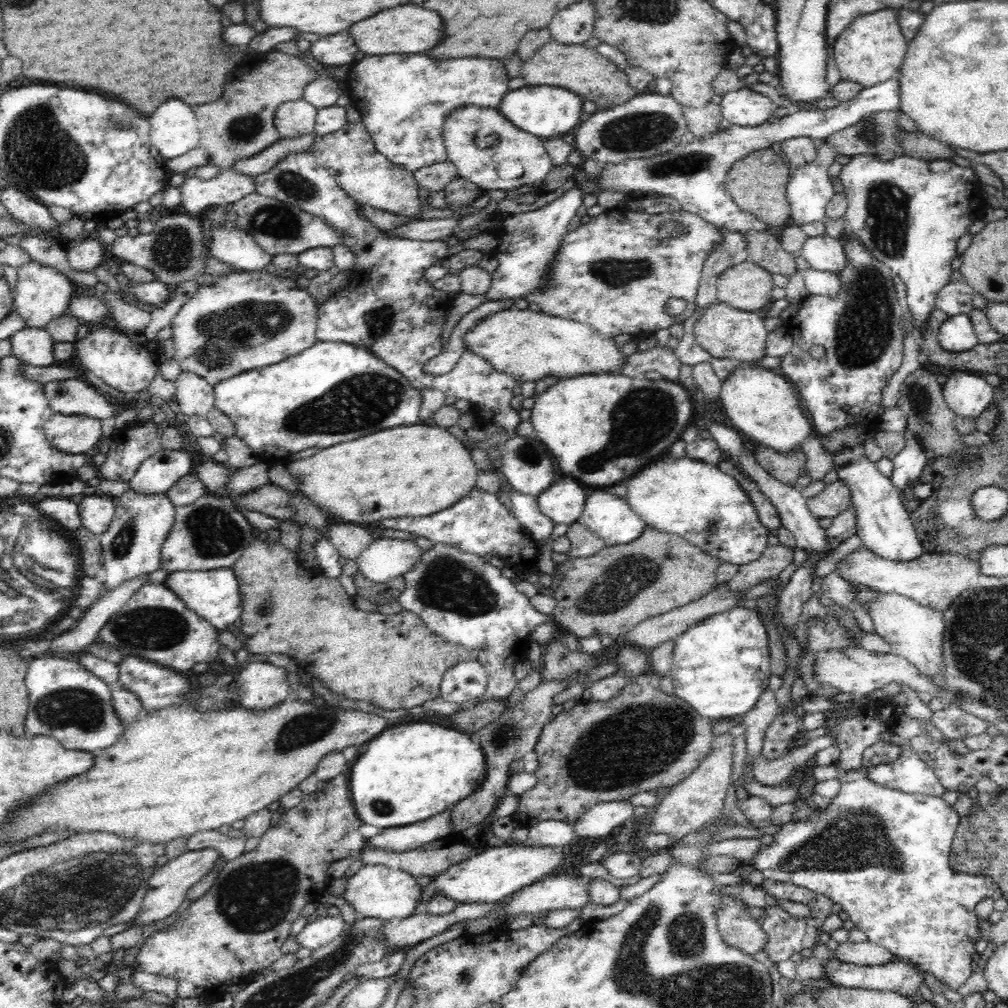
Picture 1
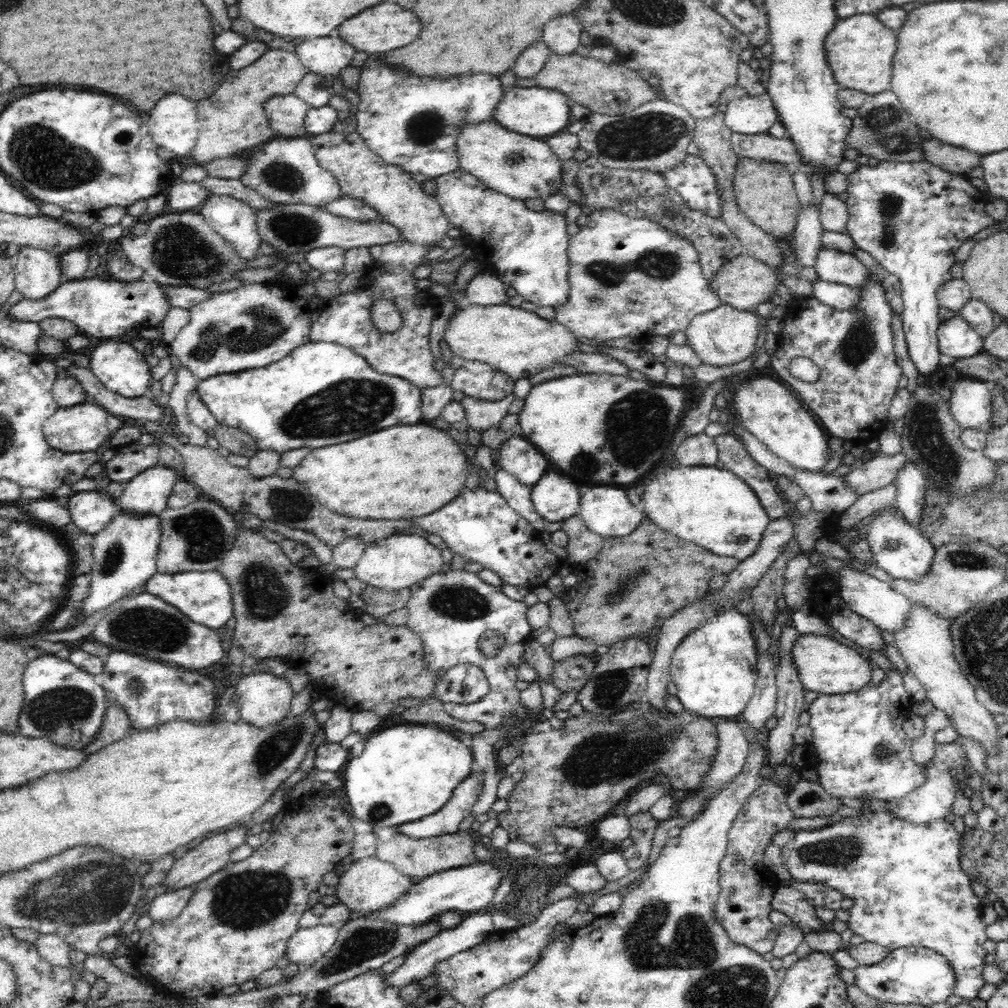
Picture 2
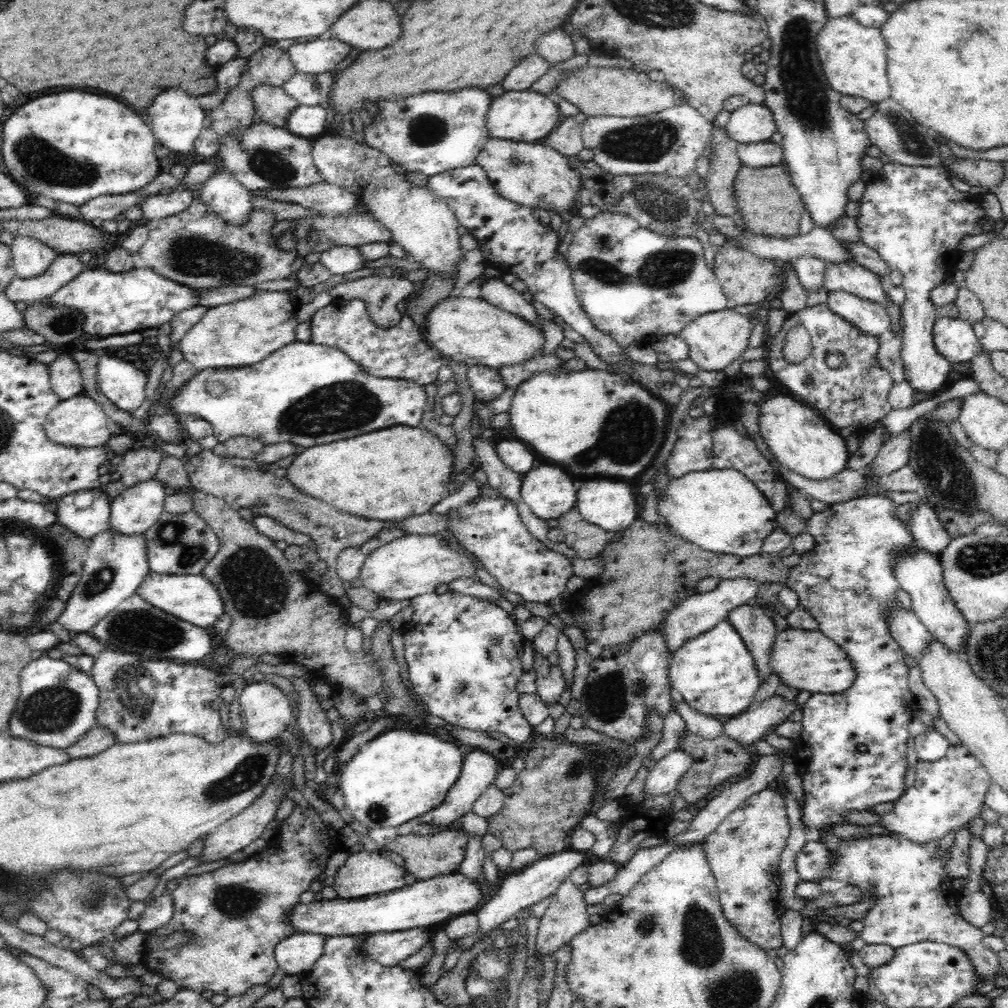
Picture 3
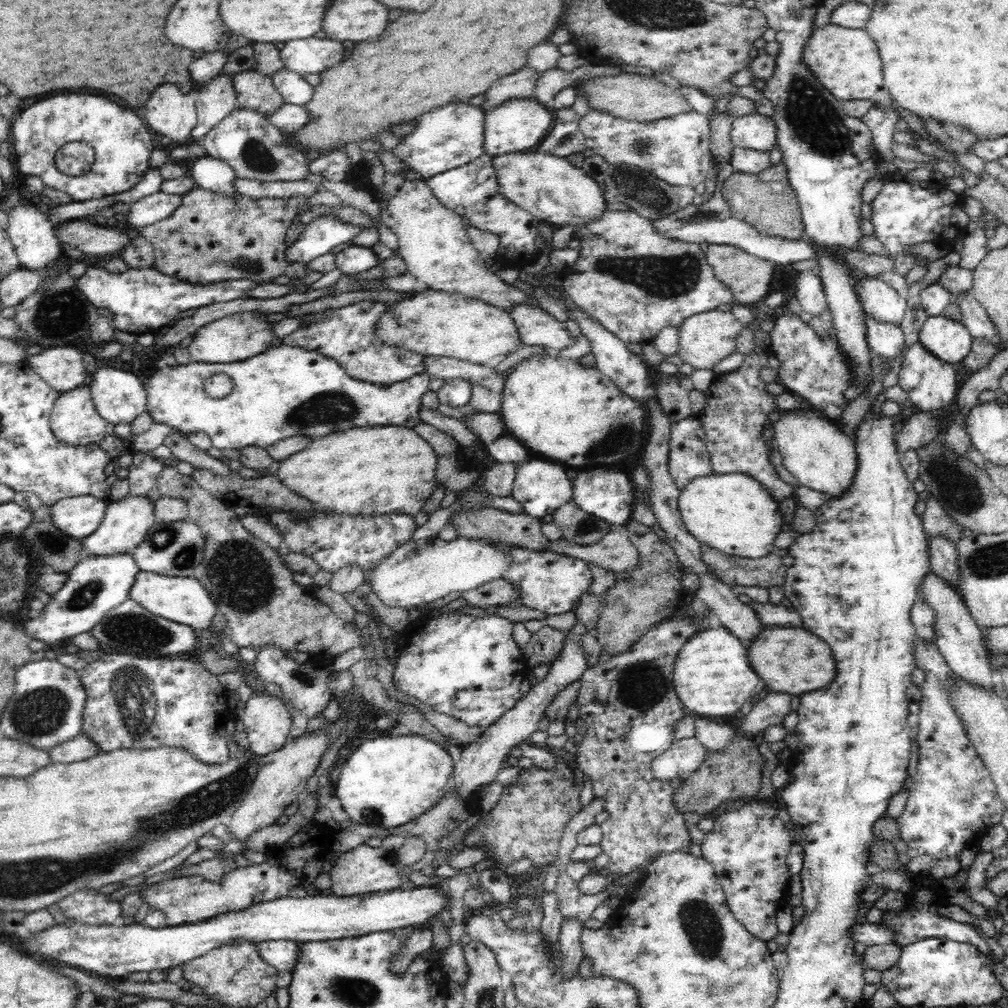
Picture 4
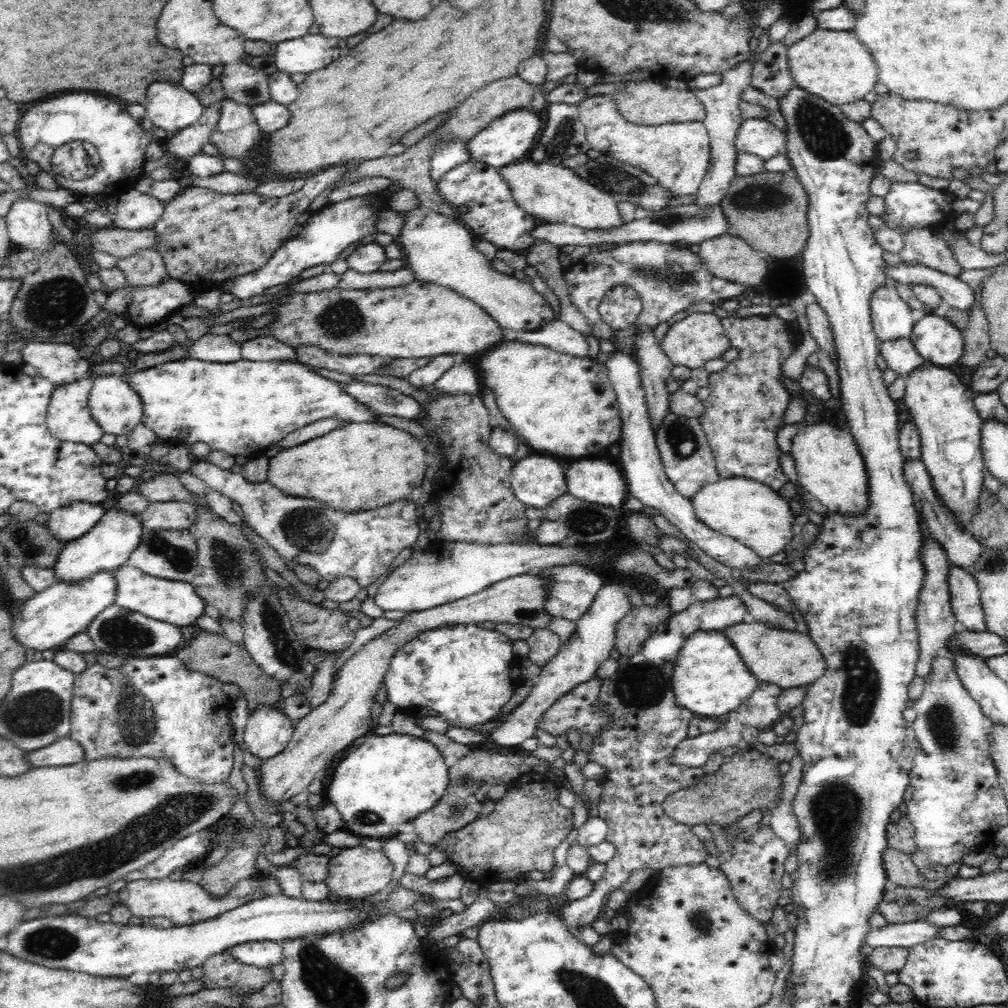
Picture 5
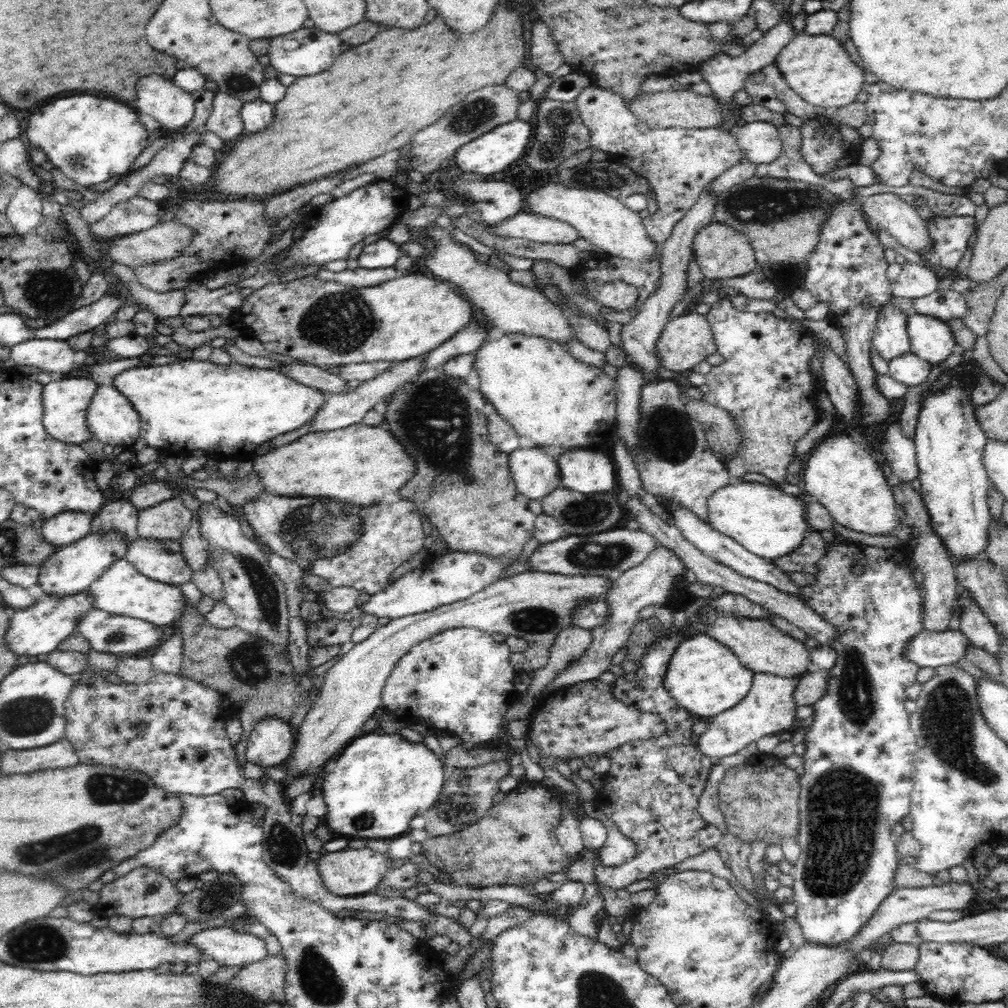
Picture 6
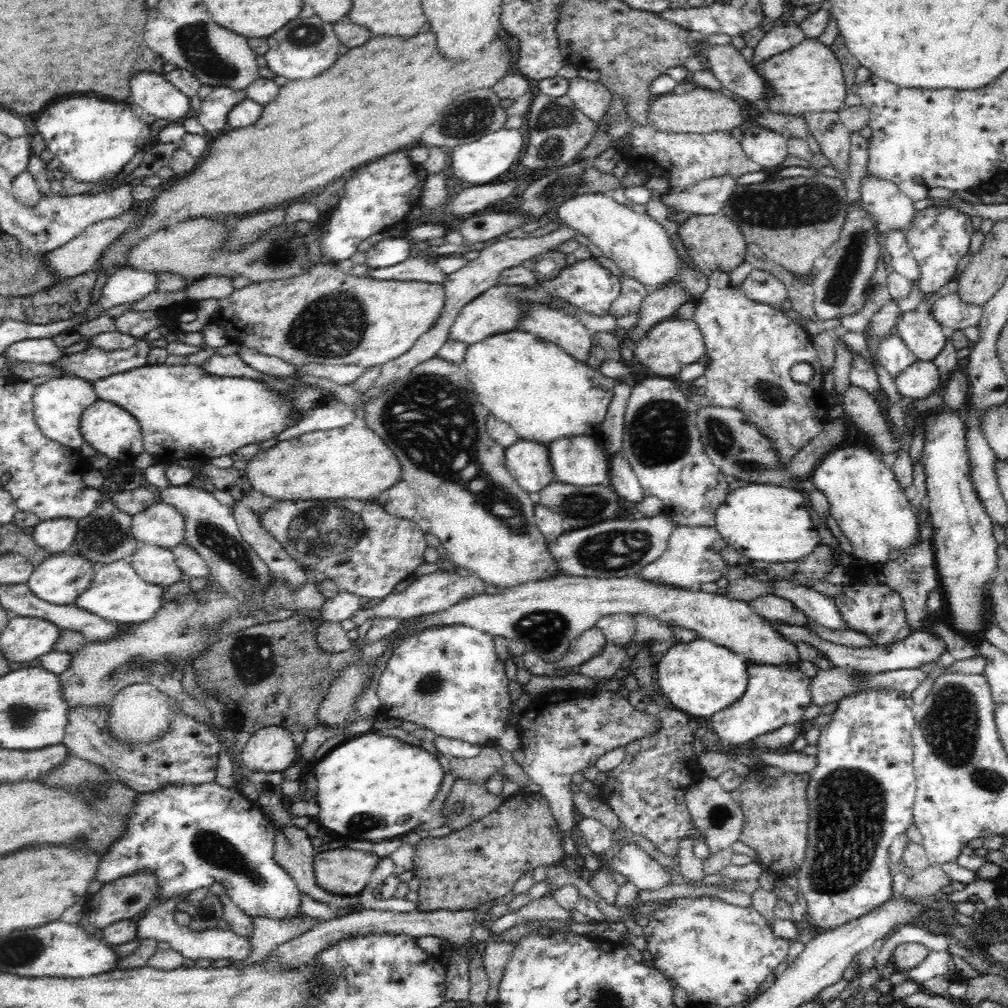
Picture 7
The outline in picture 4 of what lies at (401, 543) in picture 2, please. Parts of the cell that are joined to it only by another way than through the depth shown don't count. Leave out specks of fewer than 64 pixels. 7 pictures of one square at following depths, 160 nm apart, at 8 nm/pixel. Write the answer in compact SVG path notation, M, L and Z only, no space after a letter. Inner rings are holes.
M434 536L417 541L408 540L388 554L374 570L367 573L372 590L386 606L408 609L427 605L452 592L466 592L486 582L502 578L512 559L506 551L478 539L458 537L446 542Z

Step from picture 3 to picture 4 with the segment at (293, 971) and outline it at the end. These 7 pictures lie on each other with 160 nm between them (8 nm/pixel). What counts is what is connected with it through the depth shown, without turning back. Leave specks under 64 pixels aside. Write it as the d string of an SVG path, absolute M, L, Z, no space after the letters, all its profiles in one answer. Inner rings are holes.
M266 940L257 942L256 948L264 963L278 970L291 971L300 958L301 944L302 942L291 940Z

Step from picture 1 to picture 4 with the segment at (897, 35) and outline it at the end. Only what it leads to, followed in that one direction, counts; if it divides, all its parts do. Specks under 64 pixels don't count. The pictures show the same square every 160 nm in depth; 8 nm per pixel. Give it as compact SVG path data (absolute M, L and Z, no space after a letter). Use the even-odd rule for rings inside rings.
M828 23L826 26L820 26L820 28L815 28L810 35L810 38L804 43L803 48L803 57L801 60L804 61L804 64L811 70L815 79L820 82L822 86L828 92L831 92L834 97L841 101L860 101L860 100L868 100L872 101L873 104L881 103L884 104L886 108L892 108L906 121L908 128L921 136L923 140L928 140L929 143L936 145L939 148L945 149L948 153L952 153L955 159L958 161L962 167L967 170L970 170L978 177L981 177L984 174L984 163L986 162L980 156L976 156L975 153L968 154L956 154L953 150L948 150L947 148L943 148L941 144L938 142L934 142L932 138L930 138L930 134L926 132L926 127L924 126L924 121L922 118L910 110L906 110L902 108L896 100L891 97L889 90L884 88L884 79L883 79L883 68L882 61L879 55L879 50L876 48L876 44L872 42L872 38L864 32L864 29L852 29L852 28L844 28L843 26L838 26L837 24Z

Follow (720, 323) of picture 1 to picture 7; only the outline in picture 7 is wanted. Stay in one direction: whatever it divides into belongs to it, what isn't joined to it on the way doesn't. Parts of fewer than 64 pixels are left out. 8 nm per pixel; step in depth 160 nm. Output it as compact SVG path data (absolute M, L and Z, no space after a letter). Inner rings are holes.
M668 318L662 322L656 323L648 330L648 334L642 339L638 339L638 342L634 342L633 345L627 345L626 347L627 357L633 360L633 363L639 363L644 365L646 369L652 371L654 374L660 377L673 377L679 374L686 365L699 362L702 356L706 354L706 343L704 343L704 337L700 333L699 326L693 321L693 319L678 319Z

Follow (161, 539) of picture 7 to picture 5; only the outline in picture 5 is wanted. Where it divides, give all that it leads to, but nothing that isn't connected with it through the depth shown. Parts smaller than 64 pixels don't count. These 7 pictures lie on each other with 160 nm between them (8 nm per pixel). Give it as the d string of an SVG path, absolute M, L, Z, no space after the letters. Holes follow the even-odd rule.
M151 502L141 512L140 521L148 530L191 530L196 507L188 502Z

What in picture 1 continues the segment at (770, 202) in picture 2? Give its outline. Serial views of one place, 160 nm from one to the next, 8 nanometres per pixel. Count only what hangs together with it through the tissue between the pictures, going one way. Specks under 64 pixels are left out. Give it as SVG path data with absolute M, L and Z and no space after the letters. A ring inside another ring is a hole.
M777 148L751 152L731 166L725 184L728 194L740 210L753 214L775 233L789 225L792 220L786 194L786 184L790 180L787 163Z

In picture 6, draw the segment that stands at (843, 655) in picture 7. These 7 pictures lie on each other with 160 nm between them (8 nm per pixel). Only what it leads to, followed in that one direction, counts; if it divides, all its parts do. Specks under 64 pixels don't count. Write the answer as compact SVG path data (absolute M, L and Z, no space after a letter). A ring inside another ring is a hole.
M923 628L908 641L903 657L919 668L938 668L964 658L968 645L972 644L960 630L930 632Z

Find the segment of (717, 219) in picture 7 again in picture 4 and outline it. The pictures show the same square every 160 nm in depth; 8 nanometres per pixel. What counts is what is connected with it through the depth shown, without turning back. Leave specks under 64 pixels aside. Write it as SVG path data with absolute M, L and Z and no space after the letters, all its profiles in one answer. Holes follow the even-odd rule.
M708 245L705 255L716 278L720 279L720 282L723 282L734 293L736 304L754 308L754 304L767 296L774 274L773 262L754 257L748 254L748 251L732 245Z

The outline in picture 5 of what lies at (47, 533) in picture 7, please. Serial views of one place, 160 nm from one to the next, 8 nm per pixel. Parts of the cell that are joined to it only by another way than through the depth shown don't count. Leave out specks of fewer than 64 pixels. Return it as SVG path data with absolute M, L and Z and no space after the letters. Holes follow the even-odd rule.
M70 502L52 510L45 525L54 538L73 541L96 526L105 512L101 504Z

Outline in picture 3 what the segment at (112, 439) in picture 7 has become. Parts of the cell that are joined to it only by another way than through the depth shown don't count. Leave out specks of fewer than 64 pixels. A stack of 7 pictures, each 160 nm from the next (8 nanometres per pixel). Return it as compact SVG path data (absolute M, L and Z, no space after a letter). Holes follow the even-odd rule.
M102 352L97 365L97 385L108 399L112 406L124 412L132 412L144 404L144 389L147 382L147 376L136 368L133 362L128 360L129 356L108 356L108 352Z

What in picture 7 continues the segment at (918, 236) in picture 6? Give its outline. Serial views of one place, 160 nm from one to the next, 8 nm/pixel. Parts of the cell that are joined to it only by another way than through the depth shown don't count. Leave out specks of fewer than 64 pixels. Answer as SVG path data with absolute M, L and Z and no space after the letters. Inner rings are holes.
M864 175L860 192L864 208L874 215L878 224L884 228L907 232L916 210L912 199L896 183Z

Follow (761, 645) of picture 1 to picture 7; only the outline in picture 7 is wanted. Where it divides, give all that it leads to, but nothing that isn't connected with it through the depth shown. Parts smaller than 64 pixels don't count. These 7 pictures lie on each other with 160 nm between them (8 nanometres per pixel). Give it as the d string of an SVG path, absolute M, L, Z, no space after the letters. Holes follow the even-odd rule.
M699 637L687 643L676 642L672 645L654 666L654 673L656 690L666 698L668 704L687 715L699 718L704 723L719 710L724 710L736 702L744 694L748 682L747 660L744 655Z

